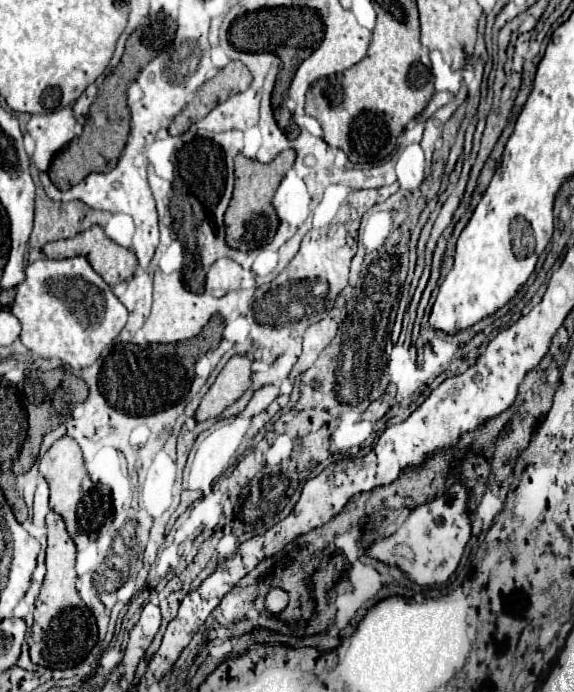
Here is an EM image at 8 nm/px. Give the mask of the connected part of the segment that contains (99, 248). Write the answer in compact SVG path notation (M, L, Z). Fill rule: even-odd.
M91 226L87 230L83 230L81 234L73 236L73 238L65 238L65 240L55 240L43 246L43 252L47 258L73 258L73 256L85 256L89 260L89 264L93 266L93 270L107 282L107 284L119 284L125 282L129 276L133 276L135 268L137 268L137 258L133 260L133 252L115 244L111 238L105 236L101 226Z

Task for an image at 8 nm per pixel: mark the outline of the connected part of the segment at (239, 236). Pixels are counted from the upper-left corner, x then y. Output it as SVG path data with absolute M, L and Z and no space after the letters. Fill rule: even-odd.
M283 150L273 162L269 164L261 164L257 160L245 158L245 156L237 156L235 158L235 192L233 192L233 200L225 212L225 228L227 228L227 244L231 248L237 250L255 250L259 246L265 246L273 240L277 228L279 228L279 218L275 208L271 206L271 198L281 182L281 178L285 176L285 172L289 170L289 166L293 166L295 162L295 150Z

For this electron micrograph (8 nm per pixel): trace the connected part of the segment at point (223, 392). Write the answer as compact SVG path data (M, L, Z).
M233 356L219 372L213 386L203 396L197 408L195 420L203 422L209 418L217 418L225 408L229 408L235 400L239 400L249 388L251 388L251 358Z

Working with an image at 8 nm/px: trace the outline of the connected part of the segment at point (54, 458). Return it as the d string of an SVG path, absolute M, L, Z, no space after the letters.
M59 438L41 458L39 472L49 482L49 488L51 488L49 504L65 520L71 538L75 542L93 542L99 530L105 526L107 518L115 516L115 506L113 506L113 496L109 488L95 482L87 484L89 474L83 466L79 444L73 438Z

